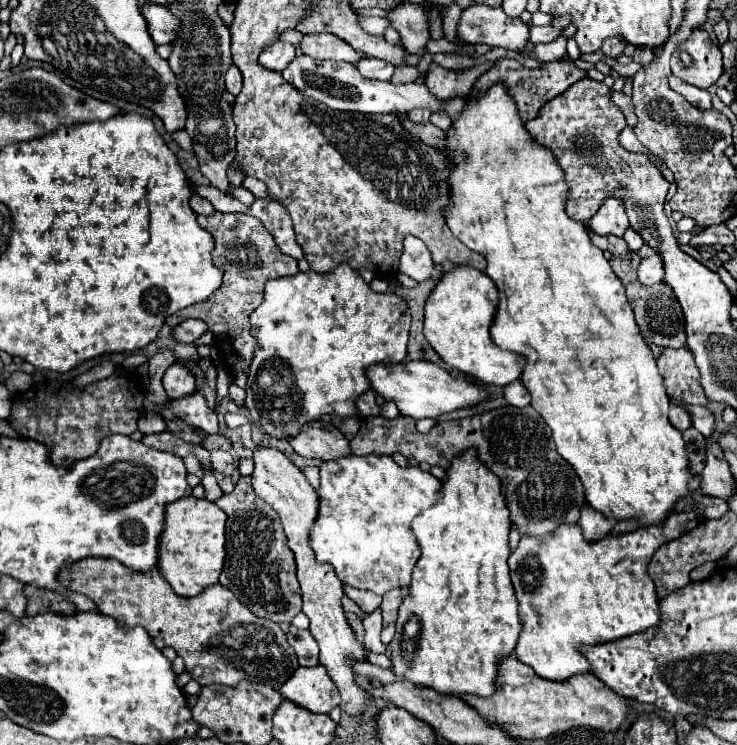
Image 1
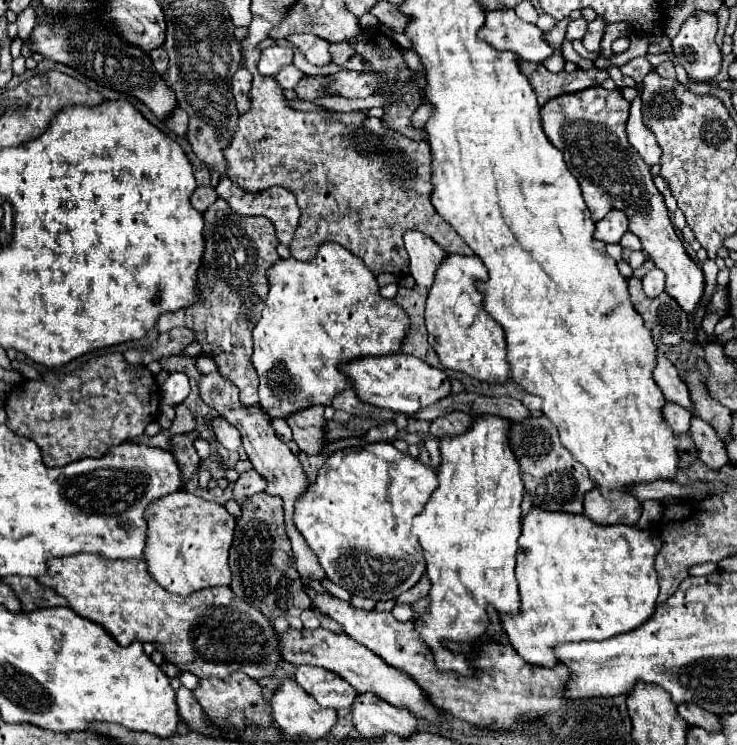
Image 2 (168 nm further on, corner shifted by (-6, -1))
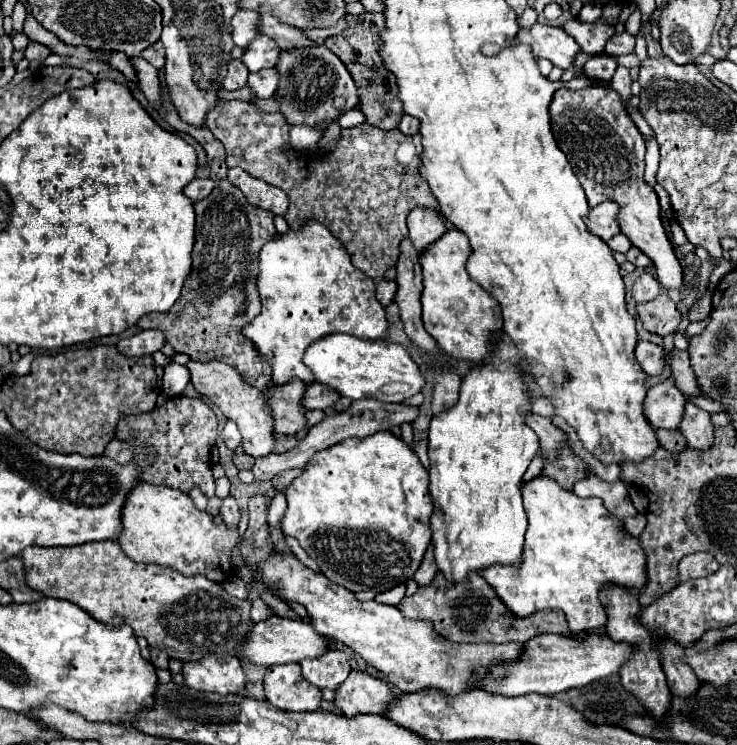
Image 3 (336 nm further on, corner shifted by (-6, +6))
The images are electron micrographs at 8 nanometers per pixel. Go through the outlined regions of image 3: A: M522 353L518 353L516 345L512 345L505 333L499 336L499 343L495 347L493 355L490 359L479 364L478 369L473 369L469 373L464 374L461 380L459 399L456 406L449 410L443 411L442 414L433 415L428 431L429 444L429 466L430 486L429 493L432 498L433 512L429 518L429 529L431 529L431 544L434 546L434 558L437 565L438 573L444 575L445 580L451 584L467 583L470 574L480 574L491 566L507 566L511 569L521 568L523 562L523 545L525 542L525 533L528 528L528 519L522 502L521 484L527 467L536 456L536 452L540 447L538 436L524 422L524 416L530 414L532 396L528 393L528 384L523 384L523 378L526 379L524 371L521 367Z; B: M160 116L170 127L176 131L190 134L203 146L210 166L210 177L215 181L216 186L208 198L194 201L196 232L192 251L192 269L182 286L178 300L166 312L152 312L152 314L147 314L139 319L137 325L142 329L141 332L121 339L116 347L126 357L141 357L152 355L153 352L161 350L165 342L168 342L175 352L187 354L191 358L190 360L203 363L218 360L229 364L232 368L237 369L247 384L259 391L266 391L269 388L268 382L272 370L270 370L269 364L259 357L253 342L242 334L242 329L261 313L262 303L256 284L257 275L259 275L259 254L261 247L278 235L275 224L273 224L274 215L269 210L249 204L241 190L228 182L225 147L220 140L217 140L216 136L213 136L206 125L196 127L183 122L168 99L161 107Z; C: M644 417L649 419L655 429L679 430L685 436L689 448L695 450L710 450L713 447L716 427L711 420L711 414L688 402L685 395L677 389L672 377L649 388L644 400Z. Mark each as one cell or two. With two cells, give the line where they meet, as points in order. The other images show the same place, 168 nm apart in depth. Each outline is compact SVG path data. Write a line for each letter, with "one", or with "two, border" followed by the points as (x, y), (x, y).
A: one
B: two, border (142, 329), (159, 329), (166, 341)
C: two, border (687, 400), (677, 426), (678, 429)

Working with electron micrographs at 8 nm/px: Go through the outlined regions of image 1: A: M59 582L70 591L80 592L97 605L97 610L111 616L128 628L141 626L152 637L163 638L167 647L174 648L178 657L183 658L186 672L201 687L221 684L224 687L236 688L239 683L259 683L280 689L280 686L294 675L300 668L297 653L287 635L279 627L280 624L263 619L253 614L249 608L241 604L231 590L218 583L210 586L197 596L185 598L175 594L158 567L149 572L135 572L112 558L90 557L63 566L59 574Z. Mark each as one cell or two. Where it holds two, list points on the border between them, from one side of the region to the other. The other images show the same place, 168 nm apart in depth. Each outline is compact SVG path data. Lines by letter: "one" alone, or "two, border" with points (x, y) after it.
A: one

